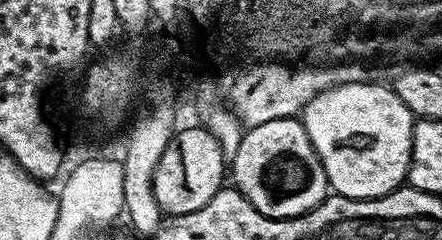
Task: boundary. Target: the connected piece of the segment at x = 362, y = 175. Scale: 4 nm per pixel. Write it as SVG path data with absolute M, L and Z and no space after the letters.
M382 82L336 85L308 101L300 119L337 195L371 200L403 187L410 170L416 117L400 102L393 87Z

